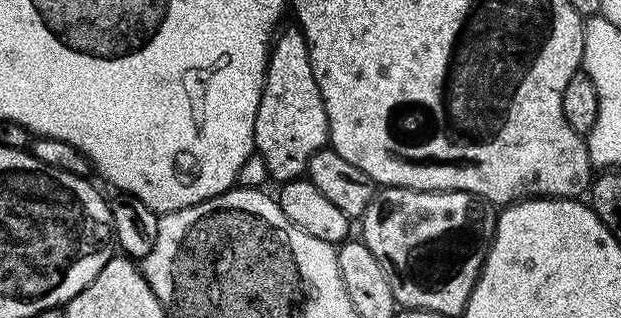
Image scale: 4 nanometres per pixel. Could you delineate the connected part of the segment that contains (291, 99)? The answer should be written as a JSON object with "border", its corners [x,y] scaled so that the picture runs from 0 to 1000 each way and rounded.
{"border":[[[456,88],[440,119],[409,390],[411,472],[428,503],[436,560],[448,575],[481,566],[502,487],[527,465],[531,437],[531,377],[522,349],[515,274],[509,274],[509,236],[502,236],[496,135],[485,88],[472,88]]]}

